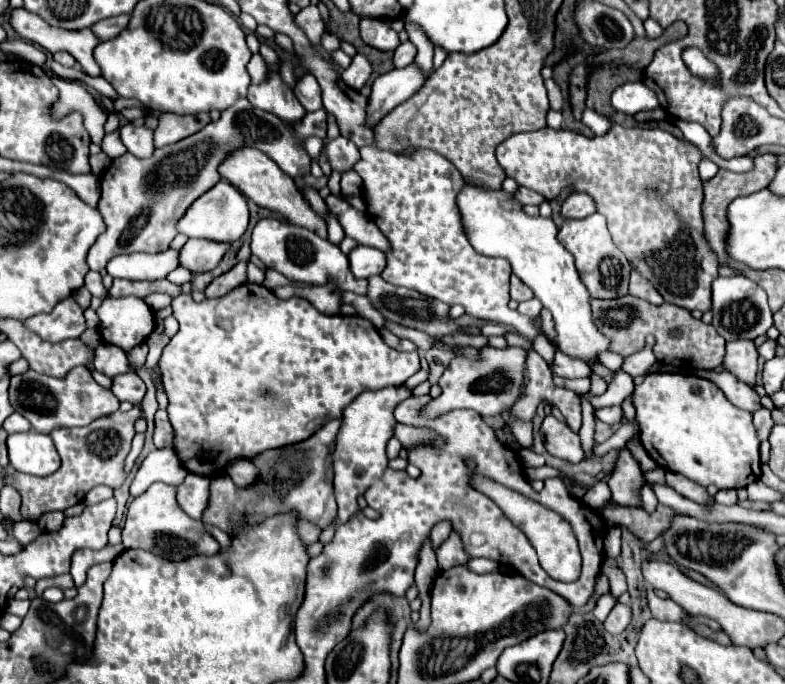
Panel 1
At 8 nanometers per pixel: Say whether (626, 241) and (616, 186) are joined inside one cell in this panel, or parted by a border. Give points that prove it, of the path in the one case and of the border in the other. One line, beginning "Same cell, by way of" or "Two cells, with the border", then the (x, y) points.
Same cell, by way of (620, 214)

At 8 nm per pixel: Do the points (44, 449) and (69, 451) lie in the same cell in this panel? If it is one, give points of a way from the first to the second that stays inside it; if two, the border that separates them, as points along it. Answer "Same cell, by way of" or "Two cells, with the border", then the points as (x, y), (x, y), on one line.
Two cells, with the border (9, 465), (15, 471), (31, 474), (32, 476), (46, 477), (54, 474), (61, 466), (61, 458), (49, 434)

